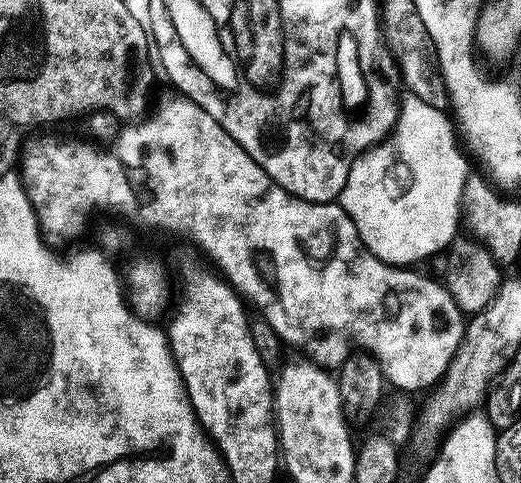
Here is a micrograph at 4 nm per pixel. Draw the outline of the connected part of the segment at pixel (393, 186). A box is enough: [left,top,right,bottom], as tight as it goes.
[340,92,463,268]

